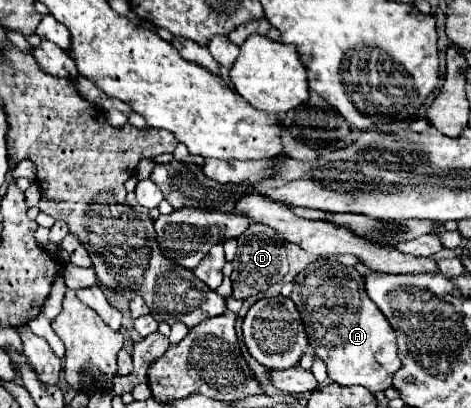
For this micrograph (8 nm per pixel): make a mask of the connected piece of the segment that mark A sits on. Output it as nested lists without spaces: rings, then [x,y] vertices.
[[[319,258],[311,262],[293,282],[291,300],[299,306],[309,344],[327,364],[329,380],[343,386],[365,386],[369,392],[391,388],[391,378],[399,370],[397,340],[391,324],[369,300],[363,276],[335,258]]]

